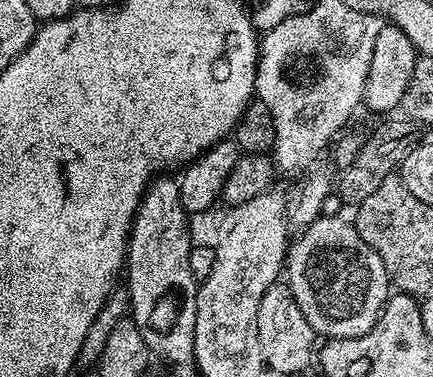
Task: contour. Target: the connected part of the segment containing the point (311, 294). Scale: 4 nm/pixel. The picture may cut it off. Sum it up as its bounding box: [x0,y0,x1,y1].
[286,216,390,339]

